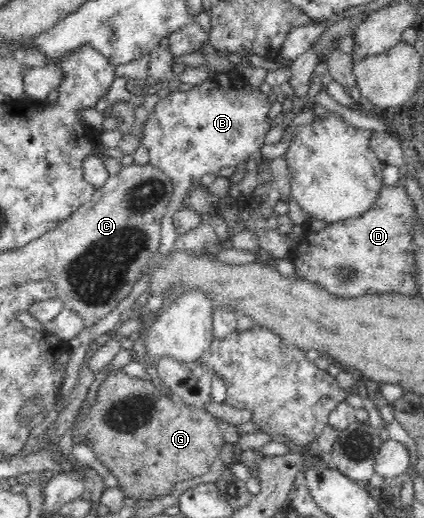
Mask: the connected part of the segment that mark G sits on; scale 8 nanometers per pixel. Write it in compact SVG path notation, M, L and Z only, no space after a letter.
M121 368L117 369L106 376L96 392L96 398L84 412L84 418L72 428L73 439L82 440L93 448L97 460L118 478L118 488L125 496L153 500L170 494L177 482L206 474L226 444L218 426L219 418L204 408L174 401L166 391L153 385L153 381L128 376Z

